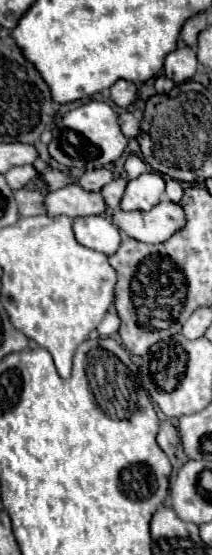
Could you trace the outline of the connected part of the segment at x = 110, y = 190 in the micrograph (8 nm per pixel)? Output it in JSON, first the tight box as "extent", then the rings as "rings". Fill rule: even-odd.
{"extent":[101,176,127,208],"rings":[[[117,176],[111,184],[107,184],[107,186],[103,186],[103,190],[101,190],[101,194],[103,194],[103,198],[105,198],[105,202],[107,202],[107,206],[109,208],[119,208],[119,202],[121,202],[121,198],[123,198],[123,192],[125,192],[125,186],[127,186],[127,178],[125,176]]]}

